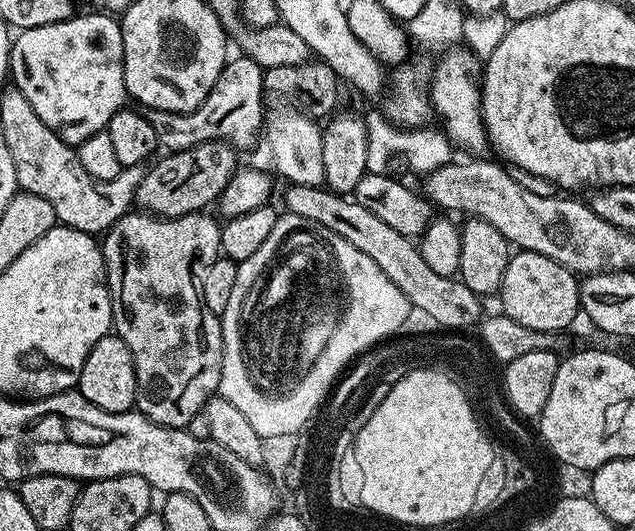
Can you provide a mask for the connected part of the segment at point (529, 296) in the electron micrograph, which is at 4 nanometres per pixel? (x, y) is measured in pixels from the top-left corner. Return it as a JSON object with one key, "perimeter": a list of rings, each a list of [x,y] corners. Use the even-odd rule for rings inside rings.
{"perimeter":[[[525,249],[516,251],[509,256],[508,266],[502,275],[502,283],[498,290],[498,298],[503,316],[514,319],[514,323],[520,323],[522,327],[528,327],[530,331],[546,331],[547,333],[559,334],[572,320],[576,313],[581,312],[580,307],[580,281],[577,274],[572,273],[562,263],[550,259],[546,255],[538,255],[534,251]]]}

